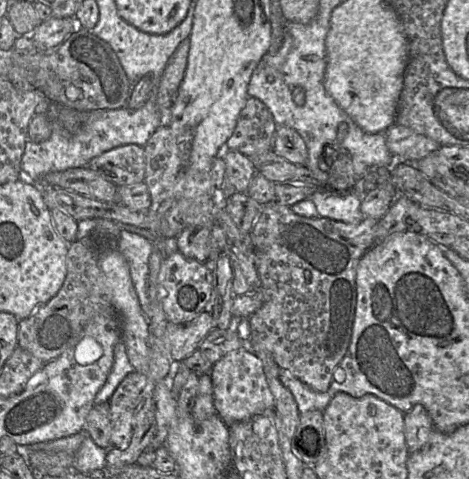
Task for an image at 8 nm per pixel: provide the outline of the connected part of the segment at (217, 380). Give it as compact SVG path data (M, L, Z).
M241 348L228 353L213 365L210 377L216 413L227 427L250 420L255 415L274 416L275 400L262 361L252 351Z

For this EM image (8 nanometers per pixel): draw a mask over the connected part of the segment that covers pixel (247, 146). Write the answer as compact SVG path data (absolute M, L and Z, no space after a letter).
M248 97L226 147L248 158L267 152L272 149L276 127L268 107L261 100Z

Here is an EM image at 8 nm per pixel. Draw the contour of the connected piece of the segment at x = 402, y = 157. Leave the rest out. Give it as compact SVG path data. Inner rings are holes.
M394 124L386 130L386 145L396 161L416 164L441 146L411 128Z

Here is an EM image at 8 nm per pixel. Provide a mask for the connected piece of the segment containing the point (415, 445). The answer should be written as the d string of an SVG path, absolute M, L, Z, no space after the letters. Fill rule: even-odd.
M417 404L404 414L404 433L409 454L422 449L433 429L434 424L424 406Z

